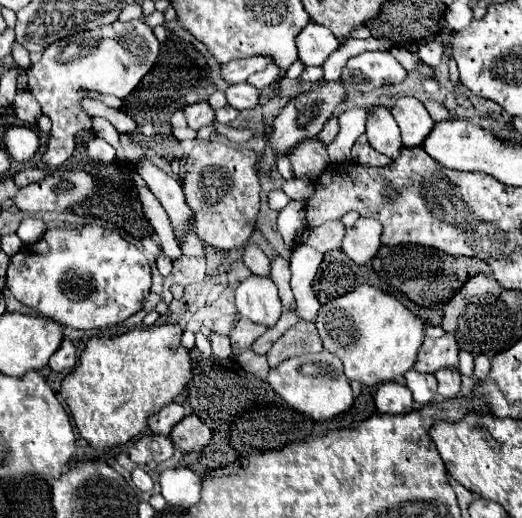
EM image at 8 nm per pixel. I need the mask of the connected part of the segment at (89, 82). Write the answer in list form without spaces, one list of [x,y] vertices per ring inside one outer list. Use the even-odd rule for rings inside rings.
[[[115,21],[111,25],[101,25],[93,31],[81,31],[57,43],[51,43],[43,59],[29,67],[29,91],[39,101],[45,115],[51,117],[51,137],[49,149],[43,155],[47,167],[57,169],[65,159],[71,157],[75,149],[75,135],[79,131],[92,129],[91,117],[81,108],[81,87],[101,91],[105,95],[127,97],[137,83],[147,75],[159,55],[159,41],[153,29],[137,21]]]

